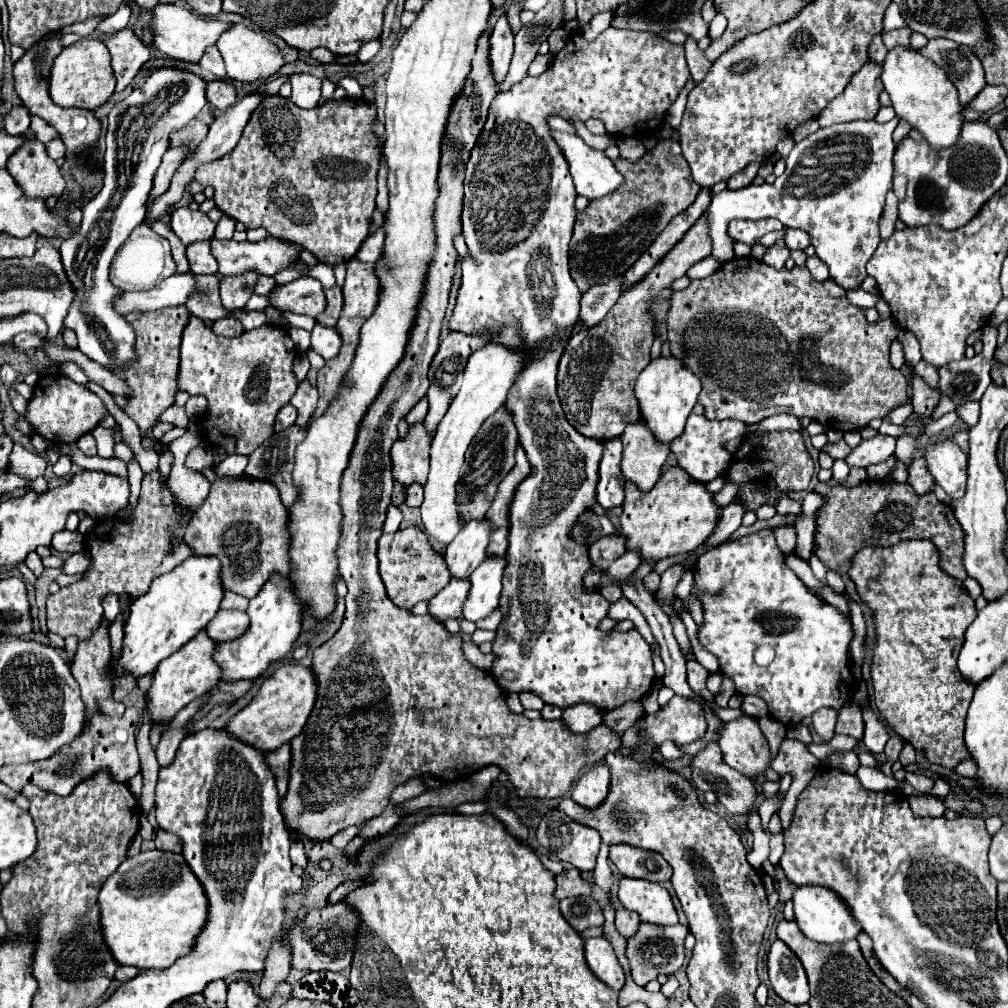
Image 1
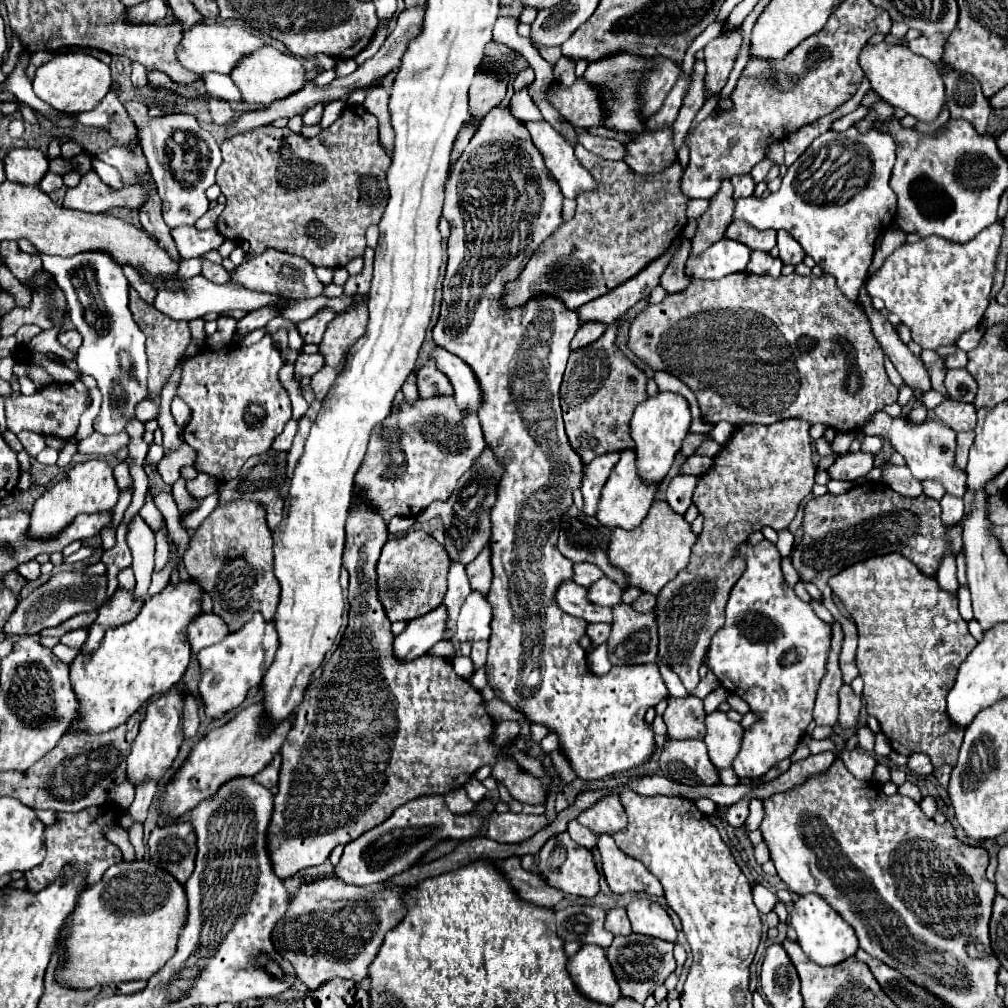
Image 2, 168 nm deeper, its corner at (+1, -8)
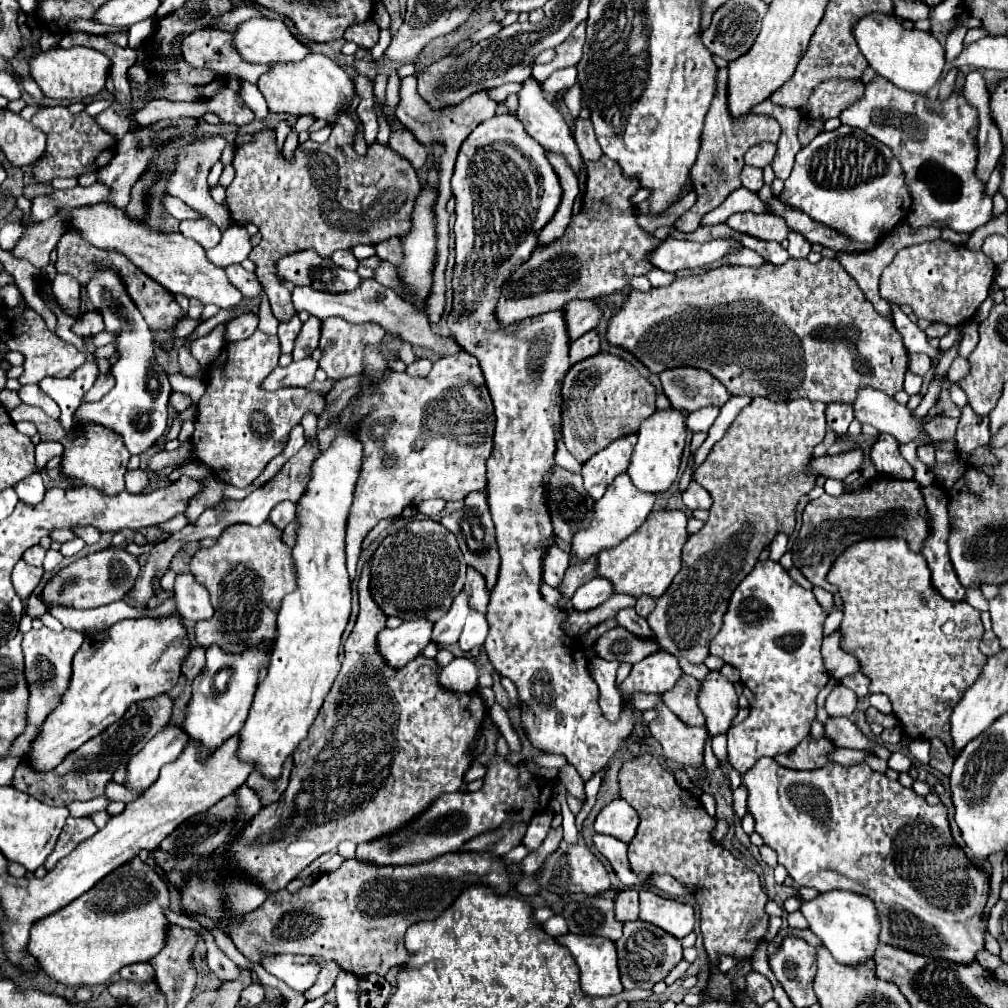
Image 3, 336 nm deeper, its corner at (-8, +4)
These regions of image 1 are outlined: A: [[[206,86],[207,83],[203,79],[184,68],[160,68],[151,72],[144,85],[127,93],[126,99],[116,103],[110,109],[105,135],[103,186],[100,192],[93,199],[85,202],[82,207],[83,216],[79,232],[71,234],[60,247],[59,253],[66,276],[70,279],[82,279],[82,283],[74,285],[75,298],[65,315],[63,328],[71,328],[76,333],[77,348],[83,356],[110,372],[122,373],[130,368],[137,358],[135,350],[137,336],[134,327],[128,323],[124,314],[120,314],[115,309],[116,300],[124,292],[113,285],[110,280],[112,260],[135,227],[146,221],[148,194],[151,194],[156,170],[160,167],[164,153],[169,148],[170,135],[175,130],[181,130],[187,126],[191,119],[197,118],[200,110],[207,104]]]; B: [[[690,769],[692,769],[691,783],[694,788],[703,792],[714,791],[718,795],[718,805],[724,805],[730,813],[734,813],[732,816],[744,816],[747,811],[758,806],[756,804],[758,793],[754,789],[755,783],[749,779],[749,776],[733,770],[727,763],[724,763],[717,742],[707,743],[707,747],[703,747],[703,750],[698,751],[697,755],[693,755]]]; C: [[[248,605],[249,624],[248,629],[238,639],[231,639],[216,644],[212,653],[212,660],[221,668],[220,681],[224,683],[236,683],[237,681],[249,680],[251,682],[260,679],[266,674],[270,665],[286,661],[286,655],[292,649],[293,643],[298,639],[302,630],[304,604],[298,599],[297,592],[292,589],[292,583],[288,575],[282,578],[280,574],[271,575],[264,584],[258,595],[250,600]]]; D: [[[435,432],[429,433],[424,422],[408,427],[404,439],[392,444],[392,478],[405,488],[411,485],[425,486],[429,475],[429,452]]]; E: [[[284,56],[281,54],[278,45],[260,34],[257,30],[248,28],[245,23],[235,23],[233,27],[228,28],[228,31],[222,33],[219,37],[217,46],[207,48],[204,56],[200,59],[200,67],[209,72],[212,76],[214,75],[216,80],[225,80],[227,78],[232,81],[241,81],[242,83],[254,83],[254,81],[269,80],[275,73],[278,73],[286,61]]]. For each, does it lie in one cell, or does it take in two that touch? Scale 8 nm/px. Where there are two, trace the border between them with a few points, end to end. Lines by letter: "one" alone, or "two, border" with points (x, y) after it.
A: one
B: one
C: one
D: one
E: two, border (217, 46), (223, 62), (228, 77)

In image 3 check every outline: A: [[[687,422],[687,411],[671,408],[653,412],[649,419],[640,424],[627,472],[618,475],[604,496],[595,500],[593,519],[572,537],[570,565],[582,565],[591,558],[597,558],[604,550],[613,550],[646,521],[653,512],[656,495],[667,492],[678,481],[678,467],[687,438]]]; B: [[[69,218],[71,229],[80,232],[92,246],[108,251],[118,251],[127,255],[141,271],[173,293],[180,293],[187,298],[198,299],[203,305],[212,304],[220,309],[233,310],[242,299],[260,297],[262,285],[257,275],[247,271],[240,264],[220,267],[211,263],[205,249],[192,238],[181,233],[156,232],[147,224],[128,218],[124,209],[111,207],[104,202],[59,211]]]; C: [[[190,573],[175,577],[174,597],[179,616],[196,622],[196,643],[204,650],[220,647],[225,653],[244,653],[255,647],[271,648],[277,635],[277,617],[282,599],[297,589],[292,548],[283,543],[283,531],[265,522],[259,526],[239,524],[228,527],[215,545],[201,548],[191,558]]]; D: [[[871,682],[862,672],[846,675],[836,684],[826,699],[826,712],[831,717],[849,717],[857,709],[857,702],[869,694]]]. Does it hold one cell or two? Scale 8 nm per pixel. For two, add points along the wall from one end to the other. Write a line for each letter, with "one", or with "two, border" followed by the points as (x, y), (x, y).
A: two, border (627, 472), (628, 478), (639, 490), (655, 495)
B: two, border (225, 268), (227, 279), (245, 297)
C: two, border (191, 574), (207, 590), (212, 607), (211, 616), (196, 622)
D: two, border (840, 684), (848, 687), (860, 698)

